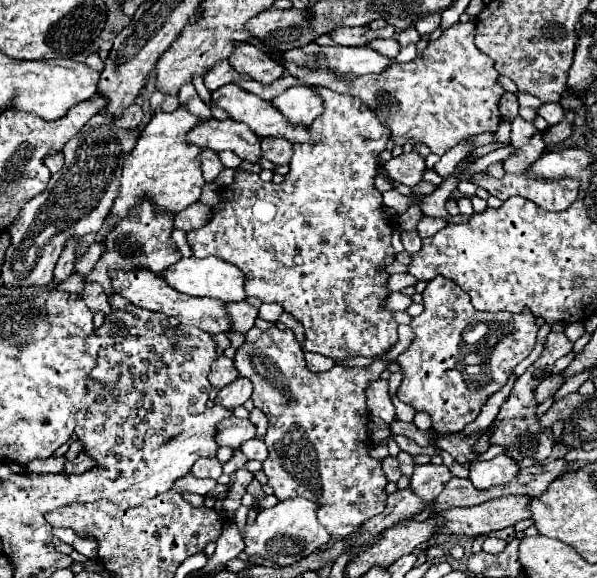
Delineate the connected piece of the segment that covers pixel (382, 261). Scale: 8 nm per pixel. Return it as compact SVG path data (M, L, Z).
M310 87L312 91L320 93L322 103L324 103L324 111L322 115L308 127L310 135L314 137L314 143L294 143L294 155L290 161L290 171L284 177L284 181L280 185L276 183L264 182L256 173L242 173L238 171L232 183L232 195L224 197L218 205L212 207L212 219L194 231L186 233L188 245L192 249L192 253L196 257L206 257L206 255L216 255L228 263L234 263L246 277L246 295L254 295L264 303L278 303L284 307L286 313L290 313L298 323L302 323L304 327L304 351L314 351L320 353L324 357L330 357L332 361L340 363L344 359L350 357L376 357L384 351L388 351L396 341L398 341L398 333L396 327L398 323L394 323L392 313L384 311L380 307L380 303L388 297L386 295L386 279L388 275L380 273L382 265L390 265L392 259L392 243L390 243L390 235L392 235L392 223L386 221L384 215L384 203L382 203L382 193L378 193L378 189L374 187L374 177L376 177L376 165L378 165L378 153L382 153L386 149L386 143L390 139L390 129L378 119L378 115L366 107L360 99L348 97L348 95L338 95L326 87Z

